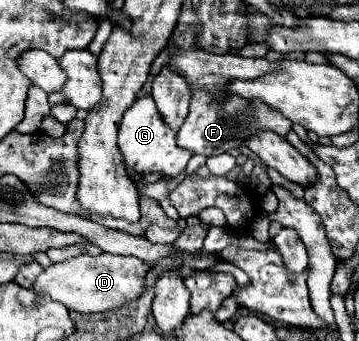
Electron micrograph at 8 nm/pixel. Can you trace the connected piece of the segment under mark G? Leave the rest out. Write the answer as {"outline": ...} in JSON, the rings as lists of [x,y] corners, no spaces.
{"outline":[[[152,97],[136,99],[134,105],[124,113],[124,119],[118,129],[118,149],[124,157],[126,173],[160,173],[162,177],[176,177],[186,169],[186,163],[190,161],[192,153],[186,149],[180,149],[176,145],[176,131],[168,129],[162,123],[162,117],[154,105]]]}

